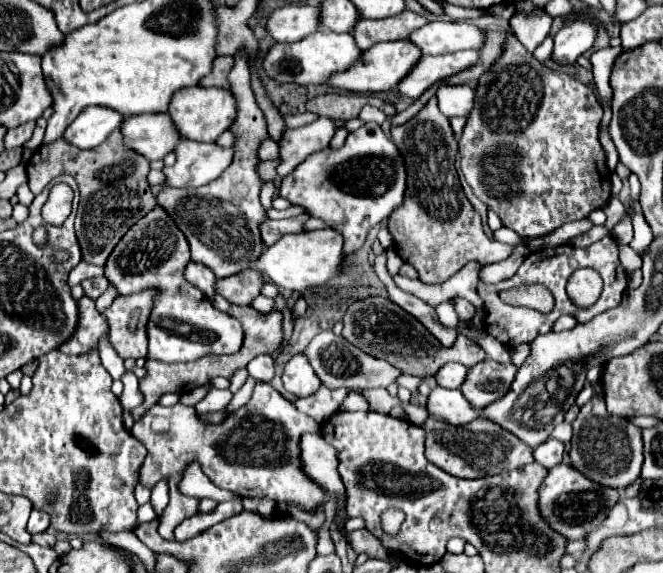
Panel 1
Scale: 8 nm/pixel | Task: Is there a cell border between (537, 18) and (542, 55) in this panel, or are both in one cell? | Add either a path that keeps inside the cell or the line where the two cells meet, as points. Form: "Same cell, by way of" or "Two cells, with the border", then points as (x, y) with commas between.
Two cells, with the border (532, 54), (534, 50), (547, 38), (547, 35), (549, 34)

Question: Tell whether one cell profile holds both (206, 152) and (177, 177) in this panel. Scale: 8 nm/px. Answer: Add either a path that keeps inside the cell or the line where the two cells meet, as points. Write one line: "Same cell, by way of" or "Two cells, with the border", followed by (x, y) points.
Same cell, by way of (181, 165)

